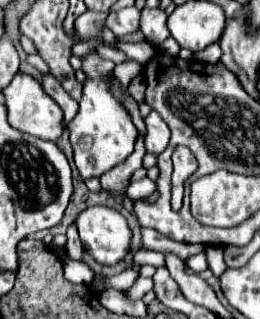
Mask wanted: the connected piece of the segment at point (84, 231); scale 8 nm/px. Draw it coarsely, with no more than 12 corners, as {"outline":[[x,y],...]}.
{"outline":[[91,206],[75,224],[85,250],[115,266],[131,252],[117,210]]}

